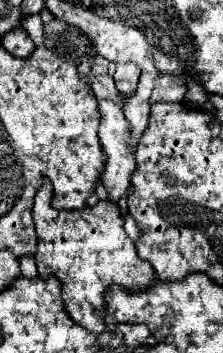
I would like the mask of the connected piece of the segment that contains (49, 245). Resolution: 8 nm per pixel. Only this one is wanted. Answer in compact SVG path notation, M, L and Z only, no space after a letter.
M44 180L34 198L34 222L38 234L36 266L40 278L56 276L62 282L62 298L70 318L90 332L106 332L104 322L104 294L112 284L122 286L128 292L142 292L156 284L154 268L140 260L134 242L124 232L124 218L116 202L98 202L98 206L58 212L50 206L52 184Z

